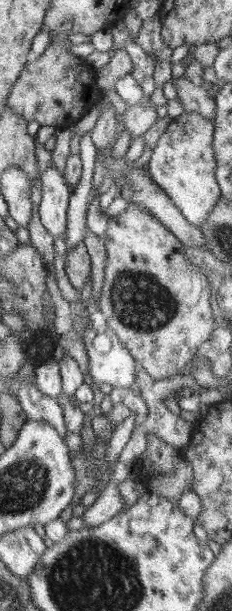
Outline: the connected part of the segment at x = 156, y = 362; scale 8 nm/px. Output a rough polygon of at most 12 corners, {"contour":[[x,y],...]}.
{"contour":[[144,208],[109,218],[98,305],[153,379],[215,326],[205,271]]}

